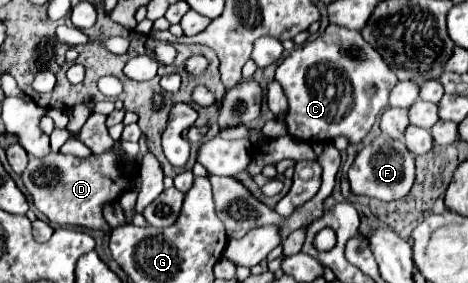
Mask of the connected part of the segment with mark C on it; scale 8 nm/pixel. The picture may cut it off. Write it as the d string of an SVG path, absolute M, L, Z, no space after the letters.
M328 25L320 37L304 43L302 47L296 47L278 65L276 79L284 87L290 103L290 111L286 115L288 133L306 143L332 141L338 135L346 135L350 143L360 143L368 135L380 111L388 109L388 93L398 83L396 75L382 61L382 57L362 39L360 31L350 31L338 25Z

